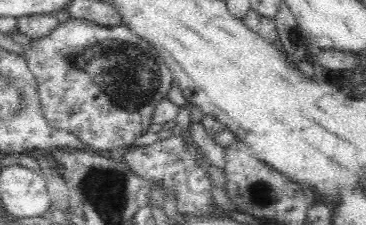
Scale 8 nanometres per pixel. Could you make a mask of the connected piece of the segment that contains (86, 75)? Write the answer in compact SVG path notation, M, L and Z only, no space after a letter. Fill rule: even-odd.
M70 18L47 36L32 39L22 48L22 57L38 81L41 109L47 123L54 129L72 132L94 151L130 147L136 136L148 130L152 110L166 98L173 81L160 53L124 24L108 27Z

